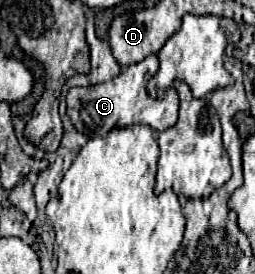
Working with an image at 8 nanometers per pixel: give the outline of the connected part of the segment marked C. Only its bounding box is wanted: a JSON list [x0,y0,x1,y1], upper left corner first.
[67,55,179,137]

